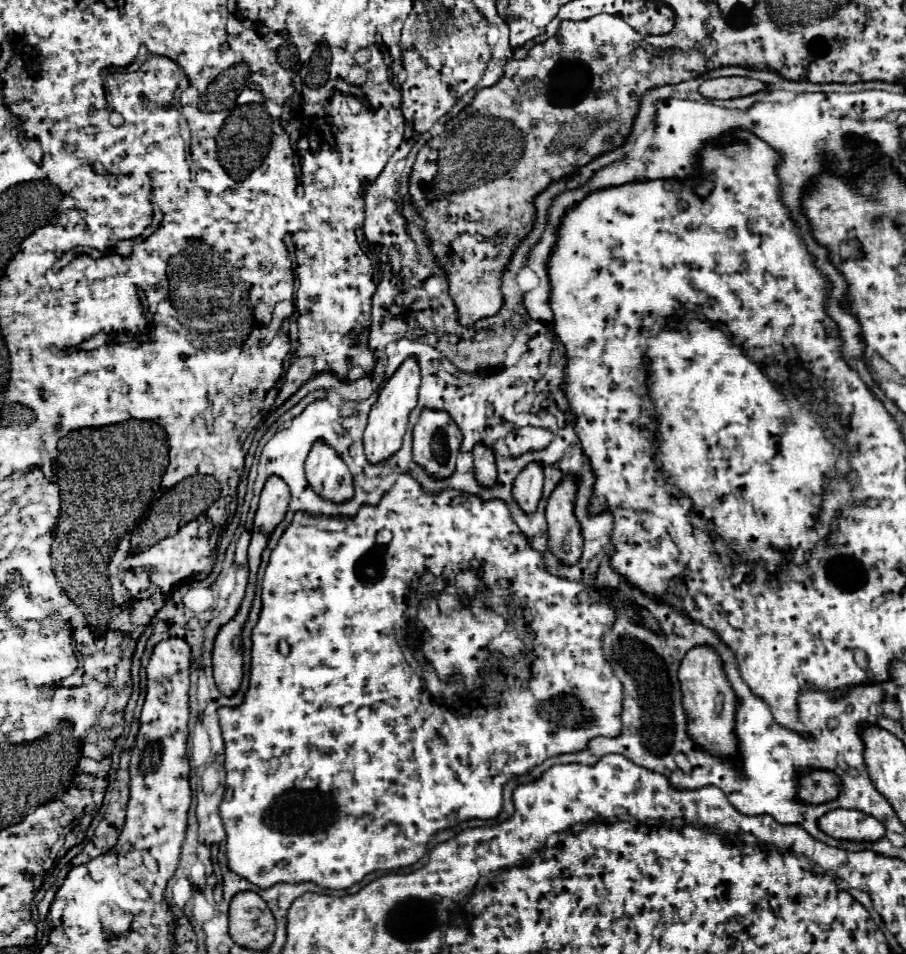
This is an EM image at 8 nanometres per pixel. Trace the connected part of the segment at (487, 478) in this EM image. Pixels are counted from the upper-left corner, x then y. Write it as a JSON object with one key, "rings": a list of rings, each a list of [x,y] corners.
{"rings":[[[476,443],[476,447],[472,451],[474,451],[476,479],[480,479],[480,485],[484,485],[484,487],[492,487],[496,483],[496,475],[498,475],[492,447],[488,447],[484,443]]]}

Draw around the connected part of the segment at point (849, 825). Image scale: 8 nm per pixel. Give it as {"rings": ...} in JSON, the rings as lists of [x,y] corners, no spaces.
{"rings":[[[834,809],[820,817],[820,829],[834,839],[848,841],[878,841],[886,835],[884,825],[858,809]]]}

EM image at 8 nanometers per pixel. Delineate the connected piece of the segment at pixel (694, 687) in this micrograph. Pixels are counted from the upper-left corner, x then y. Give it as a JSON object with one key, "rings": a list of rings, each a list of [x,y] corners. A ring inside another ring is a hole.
{"rings":[[[698,645],[692,647],[686,657],[682,659],[678,679],[682,685],[682,703],[688,715],[688,733],[704,751],[712,751],[712,755],[734,755],[736,753],[736,737],[734,737],[734,715],[736,715],[736,695],[726,679],[722,659],[710,645]]]}

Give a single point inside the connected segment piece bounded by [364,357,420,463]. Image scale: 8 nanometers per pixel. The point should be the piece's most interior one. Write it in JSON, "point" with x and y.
{"point":[387,421]}

